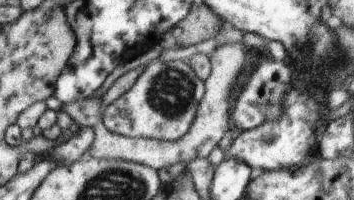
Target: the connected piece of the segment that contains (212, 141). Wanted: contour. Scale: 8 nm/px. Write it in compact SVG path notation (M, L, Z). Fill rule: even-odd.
M242 42L219 46L213 52L213 56L210 58L212 72L207 81L204 82L206 92L202 102L199 104L198 114L189 133L177 141L159 141L111 133L100 118L102 98L90 97L89 99L67 103L67 105L62 105L60 110L66 111L73 121L77 122L80 126L89 126L94 129L95 141L87 150L87 153L97 159L132 161L159 171L170 165L191 163L197 158L208 158L210 152L220 144L223 136L227 132L231 132L231 88L233 88L233 84L235 84L241 69L245 66L250 52L251 50L247 49Z

